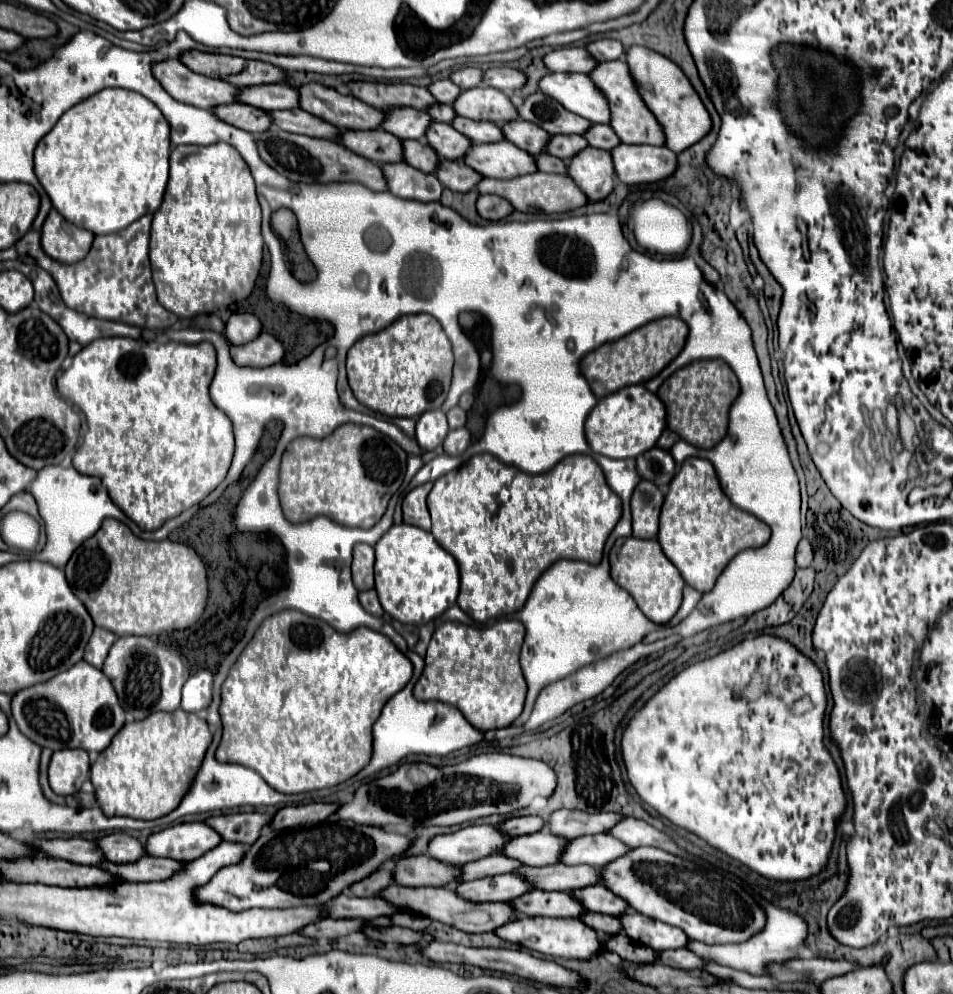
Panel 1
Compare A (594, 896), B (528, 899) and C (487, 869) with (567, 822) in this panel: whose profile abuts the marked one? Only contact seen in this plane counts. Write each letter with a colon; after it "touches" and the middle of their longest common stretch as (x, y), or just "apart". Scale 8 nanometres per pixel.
A: apart
B: apart
C: apart

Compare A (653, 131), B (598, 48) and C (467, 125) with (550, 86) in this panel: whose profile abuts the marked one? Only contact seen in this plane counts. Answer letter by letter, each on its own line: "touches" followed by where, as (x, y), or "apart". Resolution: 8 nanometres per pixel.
A: touches (603, 95)
B: apart
C: apart

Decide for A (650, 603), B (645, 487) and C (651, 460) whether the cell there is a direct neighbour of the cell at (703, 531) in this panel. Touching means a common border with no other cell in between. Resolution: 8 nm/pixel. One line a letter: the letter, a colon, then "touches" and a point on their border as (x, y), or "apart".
A: touches (668, 558)
B: touches (659, 514)
C: touches (672, 479)

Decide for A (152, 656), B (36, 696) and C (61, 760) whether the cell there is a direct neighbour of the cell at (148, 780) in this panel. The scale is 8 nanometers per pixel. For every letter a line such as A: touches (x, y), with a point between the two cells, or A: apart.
A: touches (155, 712)
B: touches (114, 735)
C: touches (89, 769)

